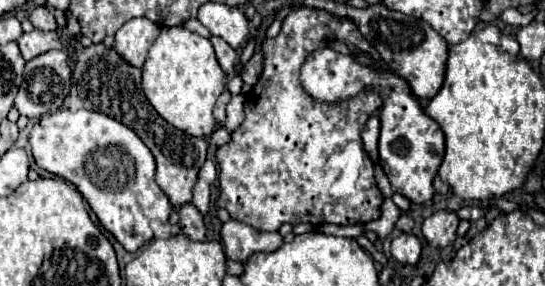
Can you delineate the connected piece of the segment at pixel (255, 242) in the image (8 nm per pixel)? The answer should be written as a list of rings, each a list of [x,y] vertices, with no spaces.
[[[229,220],[223,224],[221,240],[227,258],[237,260],[241,264],[245,264],[251,254],[275,252],[283,244],[279,232],[257,232],[255,228],[241,224],[237,220]]]

